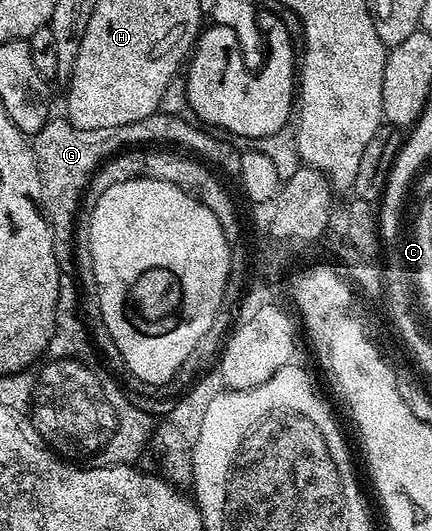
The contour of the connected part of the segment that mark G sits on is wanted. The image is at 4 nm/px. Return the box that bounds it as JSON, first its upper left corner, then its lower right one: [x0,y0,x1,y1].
[31,114,239,273]

